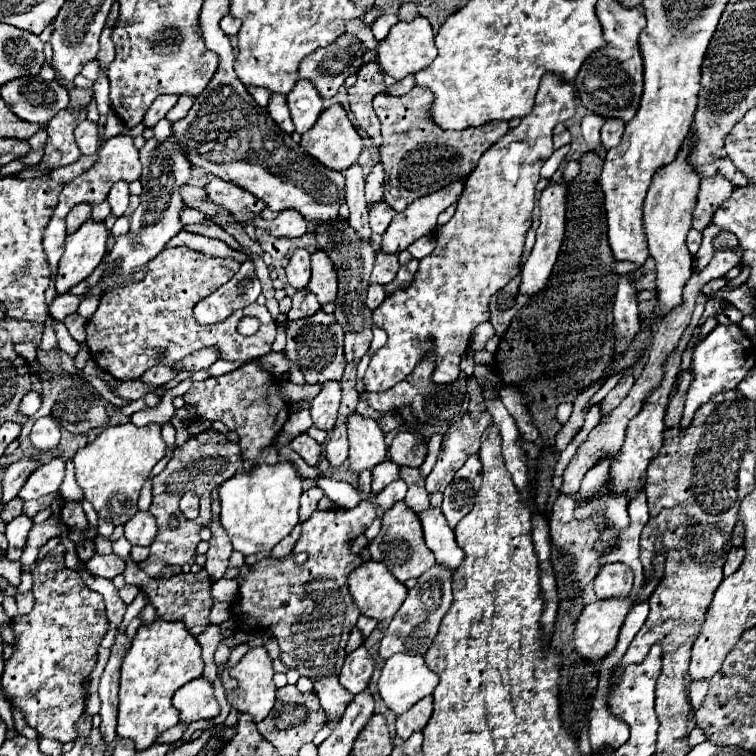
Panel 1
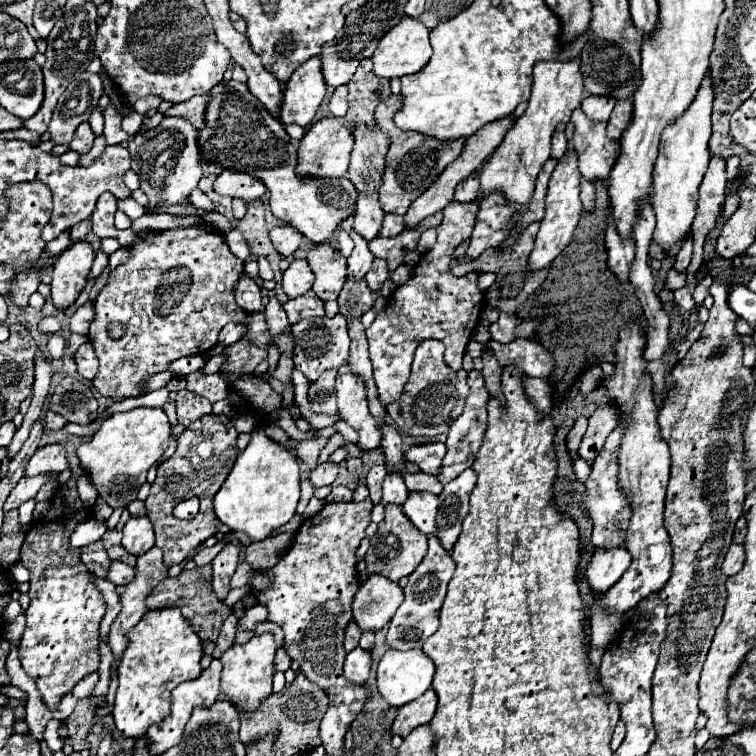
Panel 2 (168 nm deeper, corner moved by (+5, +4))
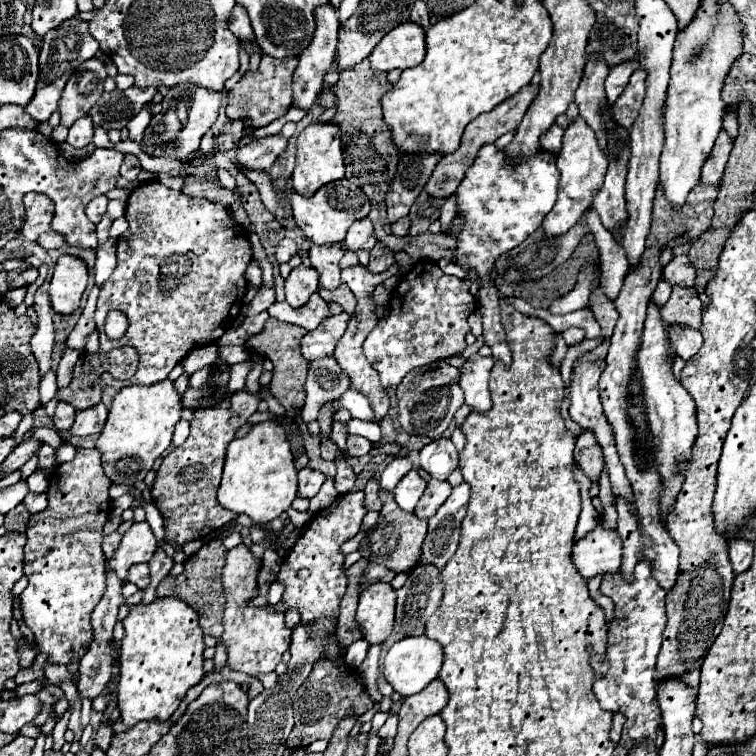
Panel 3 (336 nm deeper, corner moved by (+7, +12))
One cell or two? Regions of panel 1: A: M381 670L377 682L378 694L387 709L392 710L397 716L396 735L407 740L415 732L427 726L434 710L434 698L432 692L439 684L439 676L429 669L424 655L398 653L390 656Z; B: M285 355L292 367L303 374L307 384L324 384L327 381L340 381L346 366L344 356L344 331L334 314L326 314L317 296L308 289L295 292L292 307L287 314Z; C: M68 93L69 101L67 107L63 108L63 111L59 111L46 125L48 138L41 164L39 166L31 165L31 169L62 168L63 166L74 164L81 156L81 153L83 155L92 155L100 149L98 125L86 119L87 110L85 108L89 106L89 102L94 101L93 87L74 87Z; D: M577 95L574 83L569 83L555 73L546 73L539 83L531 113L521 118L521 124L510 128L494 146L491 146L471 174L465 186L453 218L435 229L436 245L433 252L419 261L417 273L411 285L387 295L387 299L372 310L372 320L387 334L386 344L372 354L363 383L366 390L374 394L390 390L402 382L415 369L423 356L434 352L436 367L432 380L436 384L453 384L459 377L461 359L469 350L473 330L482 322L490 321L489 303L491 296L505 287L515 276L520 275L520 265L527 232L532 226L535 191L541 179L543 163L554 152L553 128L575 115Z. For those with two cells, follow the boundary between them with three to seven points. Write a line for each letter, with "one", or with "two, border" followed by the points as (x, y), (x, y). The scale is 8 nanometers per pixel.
A: two, border (431, 695), (426, 695), (408, 710), (397, 716)
B: two, border (321, 309), (306, 317), (288, 321)
C: two, border (85, 119), (73, 130), (78, 148), (82, 152)
D: one

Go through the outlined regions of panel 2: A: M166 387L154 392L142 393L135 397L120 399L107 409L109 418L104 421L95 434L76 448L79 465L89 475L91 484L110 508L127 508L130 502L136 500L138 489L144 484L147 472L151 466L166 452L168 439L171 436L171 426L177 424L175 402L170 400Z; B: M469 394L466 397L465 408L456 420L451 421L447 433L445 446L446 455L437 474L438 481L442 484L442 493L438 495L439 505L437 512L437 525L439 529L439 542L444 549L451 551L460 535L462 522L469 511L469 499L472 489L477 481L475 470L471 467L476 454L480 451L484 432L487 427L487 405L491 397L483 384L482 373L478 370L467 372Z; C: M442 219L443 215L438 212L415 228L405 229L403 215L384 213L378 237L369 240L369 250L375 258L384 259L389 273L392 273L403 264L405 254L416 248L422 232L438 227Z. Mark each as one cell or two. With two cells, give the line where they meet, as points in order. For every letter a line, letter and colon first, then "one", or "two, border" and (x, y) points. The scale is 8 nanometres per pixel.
A: two, border (109, 415), (136, 406), (155, 406), (165, 413), (171, 425)
B: two, border (470, 467), (463, 469), (442, 486)
C: two, border (405, 229), (402, 229), (395, 235), (379, 235)

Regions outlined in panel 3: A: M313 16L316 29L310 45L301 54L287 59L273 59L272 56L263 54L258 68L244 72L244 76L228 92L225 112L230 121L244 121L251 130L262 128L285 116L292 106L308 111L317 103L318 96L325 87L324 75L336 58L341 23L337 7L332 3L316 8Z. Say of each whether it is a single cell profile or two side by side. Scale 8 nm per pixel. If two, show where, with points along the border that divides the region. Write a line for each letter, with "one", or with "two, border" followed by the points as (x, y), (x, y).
A: two, border (297, 56), (298, 60), (292, 74), (291, 84), (293, 105)

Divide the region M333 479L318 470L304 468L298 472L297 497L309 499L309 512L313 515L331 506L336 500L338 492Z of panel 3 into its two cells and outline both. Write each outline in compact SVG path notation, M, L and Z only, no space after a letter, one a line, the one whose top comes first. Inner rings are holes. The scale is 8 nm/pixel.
M304 468L298 472L297 497L311 499L316 497L327 476L318 470Z
M327 479L320 487L316 497L309 499L309 512L312 514L312 516L318 512L321 512L327 506L331 506L334 503L334 500L336 500L337 496L339 496L334 484L335 482L333 479Z

